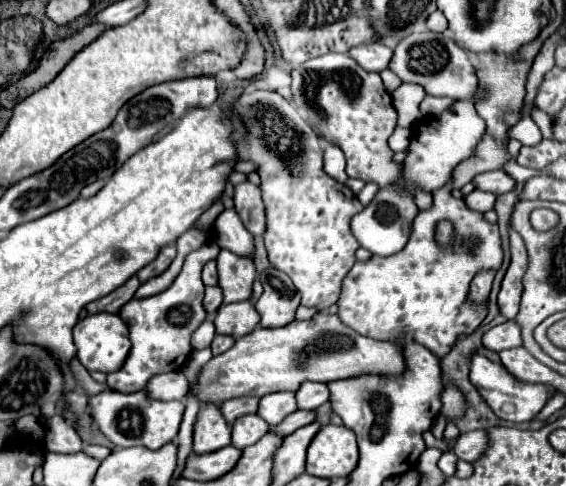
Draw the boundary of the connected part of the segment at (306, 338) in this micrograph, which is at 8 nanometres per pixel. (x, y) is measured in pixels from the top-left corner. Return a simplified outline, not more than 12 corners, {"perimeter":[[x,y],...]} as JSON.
{"perimeter":[[319,311],[209,359],[201,405],[359,375],[395,377],[403,347]]}

